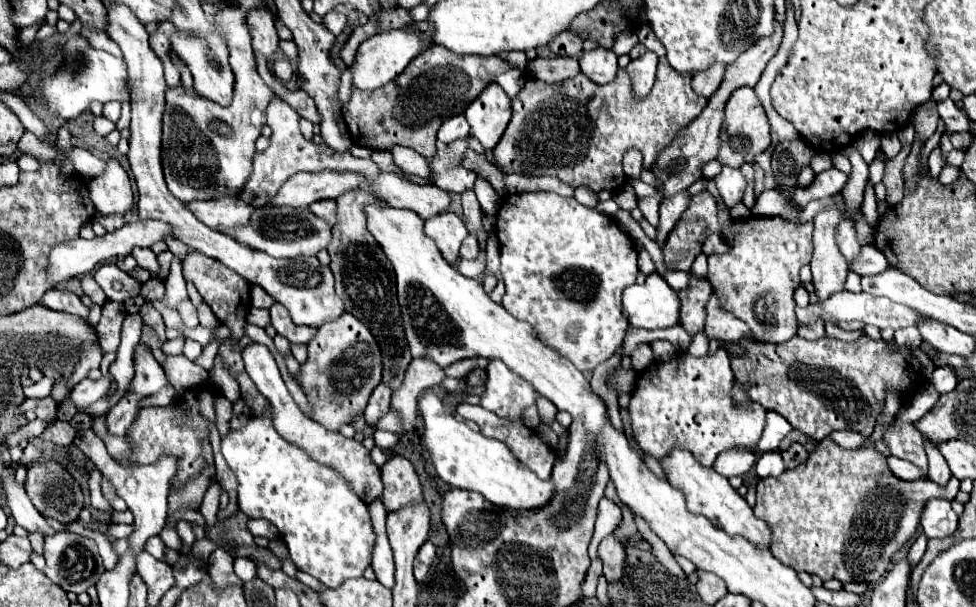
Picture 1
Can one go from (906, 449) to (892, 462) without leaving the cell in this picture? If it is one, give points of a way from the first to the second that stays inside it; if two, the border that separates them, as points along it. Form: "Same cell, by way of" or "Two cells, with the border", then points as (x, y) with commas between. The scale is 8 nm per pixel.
Two cells, with the border (890, 454), (914, 463), (914, 466), (919, 467), (921, 470), (923, 477)

